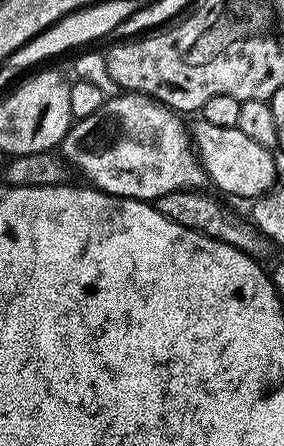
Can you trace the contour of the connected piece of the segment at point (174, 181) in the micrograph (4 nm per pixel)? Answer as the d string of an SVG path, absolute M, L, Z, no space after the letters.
M137 92L115 94L88 118L77 121L67 132L60 145L63 157L77 162L89 173L89 183L93 187L107 192L109 196L124 196L127 200L145 200L157 202L161 196L172 190L194 188L204 180L204 171L190 149L190 140L171 109L148 96L139 96Z

